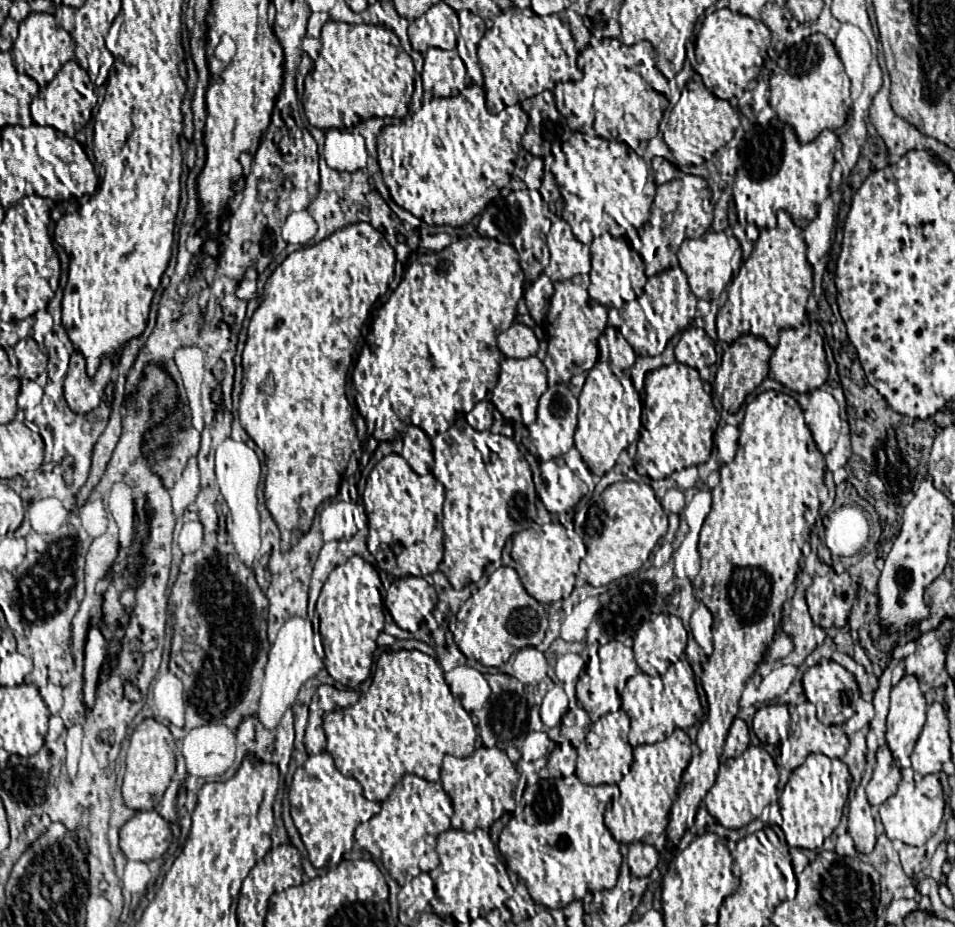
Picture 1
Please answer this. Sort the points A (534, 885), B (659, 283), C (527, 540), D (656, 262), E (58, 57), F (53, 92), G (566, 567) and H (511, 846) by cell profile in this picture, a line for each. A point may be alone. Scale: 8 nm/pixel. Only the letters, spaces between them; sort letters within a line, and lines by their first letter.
A H
B
C G
D
E
F

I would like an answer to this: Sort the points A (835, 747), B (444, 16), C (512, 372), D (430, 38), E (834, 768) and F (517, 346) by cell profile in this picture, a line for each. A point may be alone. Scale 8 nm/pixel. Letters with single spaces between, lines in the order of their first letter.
A
B D
C
E
F

